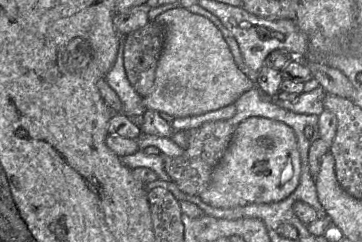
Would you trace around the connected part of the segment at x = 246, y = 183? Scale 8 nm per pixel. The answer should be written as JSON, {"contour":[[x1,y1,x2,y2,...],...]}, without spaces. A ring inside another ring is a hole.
{"contour":[[250,117,236,127,229,147,215,167,210,183,200,198,216,208,275,203,296,189,300,175,300,153,292,128,272,119]]}

